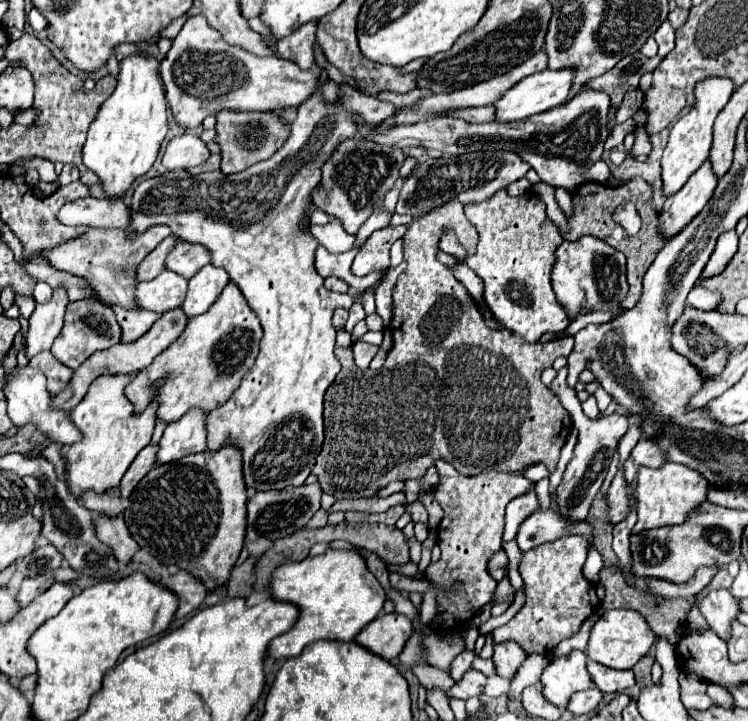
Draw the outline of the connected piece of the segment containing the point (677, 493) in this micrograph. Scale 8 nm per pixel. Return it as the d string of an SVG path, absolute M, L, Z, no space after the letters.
M665 464L663 468L639 468L637 474L637 512L639 520L633 528L635 534L651 528L661 528L661 526L673 526L679 524L687 518L687 512L695 510L701 502L707 498L707 480L699 476L699 472L683 466L683 464Z

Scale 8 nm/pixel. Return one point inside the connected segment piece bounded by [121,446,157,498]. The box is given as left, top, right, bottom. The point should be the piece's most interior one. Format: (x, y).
(144, 462)

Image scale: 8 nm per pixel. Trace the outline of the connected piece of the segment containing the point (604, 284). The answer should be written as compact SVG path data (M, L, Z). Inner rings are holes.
M583 236L575 242L563 242L555 250L555 268L551 272L551 286L557 294L557 300L565 306L569 318L573 320L579 310L611 310L621 312L617 300L623 300L627 294L627 272L625 272L625 256L617 252L607 242Z

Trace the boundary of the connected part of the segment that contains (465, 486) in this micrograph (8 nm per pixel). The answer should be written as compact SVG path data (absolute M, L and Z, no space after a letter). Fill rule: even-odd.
M437 460L437 470L441 486L437 486L435 496L445 510L445 516L437 532L441 558L427 568L429 578L439 586L437 614L429 626L437 632L455 632L491 600L497 580L489 576L487 560L491 554L501 550L507 504L527 492L531 482L525 476L497 470L489 470L479 476L463 476L445 460ZM455 582L461 582L461 588L453 588Z

